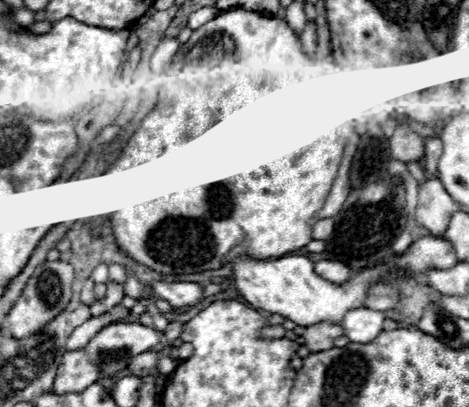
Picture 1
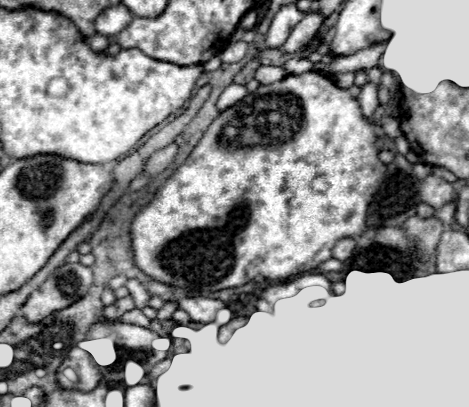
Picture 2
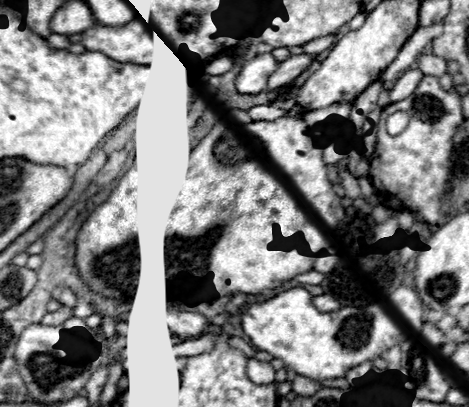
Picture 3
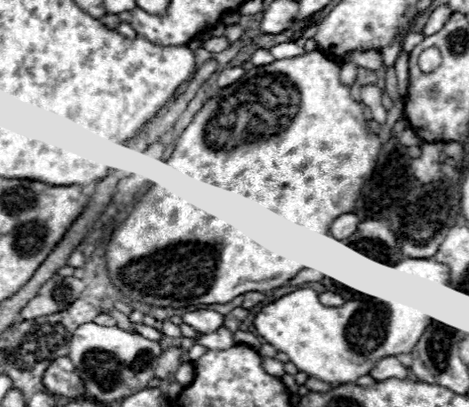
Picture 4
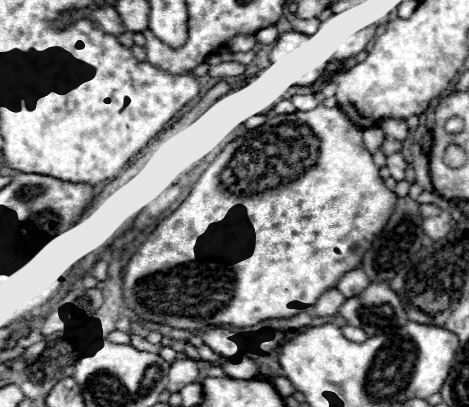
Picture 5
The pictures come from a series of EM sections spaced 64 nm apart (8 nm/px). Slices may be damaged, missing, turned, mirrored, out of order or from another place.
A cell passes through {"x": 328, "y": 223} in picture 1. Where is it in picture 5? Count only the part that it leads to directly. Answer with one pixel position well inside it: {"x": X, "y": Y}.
{"x": 356, "y": 281}

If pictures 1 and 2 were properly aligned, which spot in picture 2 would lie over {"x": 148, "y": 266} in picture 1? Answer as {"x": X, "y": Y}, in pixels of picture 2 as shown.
{"x": 169, "y": 278}

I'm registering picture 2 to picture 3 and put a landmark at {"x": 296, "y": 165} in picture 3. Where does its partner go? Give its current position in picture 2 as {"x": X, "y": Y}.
{"x": 333, "y": 117}

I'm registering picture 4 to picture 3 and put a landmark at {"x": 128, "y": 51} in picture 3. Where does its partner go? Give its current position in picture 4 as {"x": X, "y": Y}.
{"x": 164, "y": 34}

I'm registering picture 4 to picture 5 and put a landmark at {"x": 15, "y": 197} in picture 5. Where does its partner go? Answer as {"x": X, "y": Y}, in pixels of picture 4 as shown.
{"x": 0, "y": 207}

